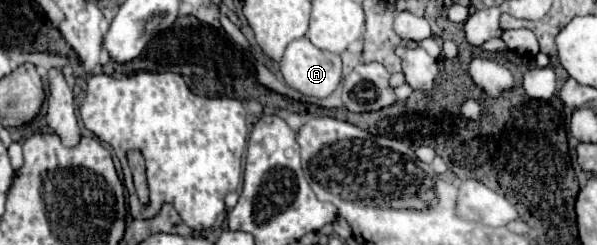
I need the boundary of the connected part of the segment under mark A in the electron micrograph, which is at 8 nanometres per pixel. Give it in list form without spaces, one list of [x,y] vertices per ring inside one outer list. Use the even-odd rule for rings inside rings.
[[[307,37],[291,41],[279,65],[285,77],[285,83],[309,97],[329,97],[339,87],[339,81],[341,81],[341,57],[315,47]]]

